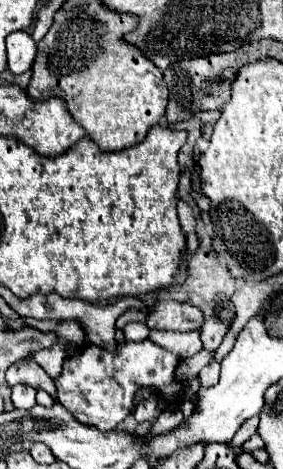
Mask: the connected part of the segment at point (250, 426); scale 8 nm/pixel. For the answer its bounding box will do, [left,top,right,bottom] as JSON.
[230,415,259,445]

